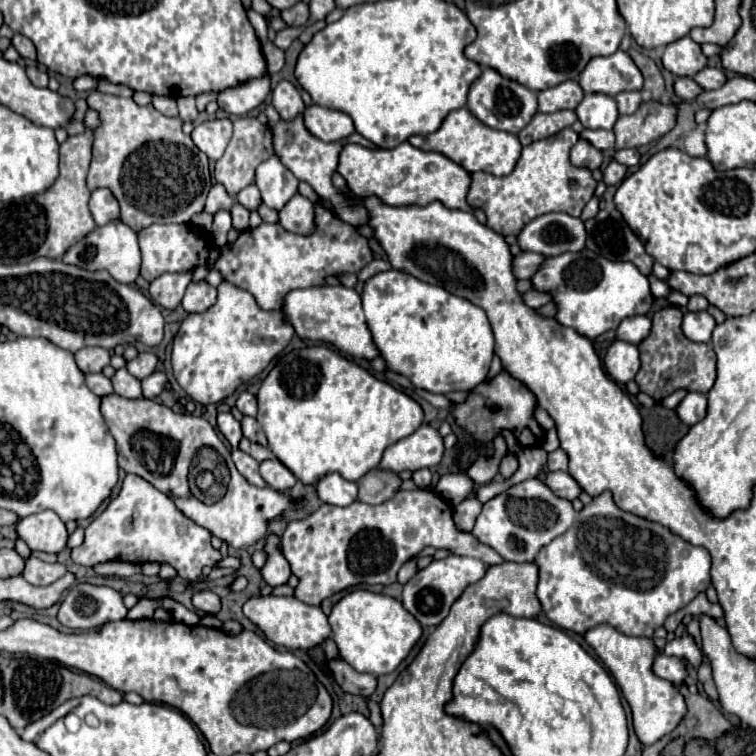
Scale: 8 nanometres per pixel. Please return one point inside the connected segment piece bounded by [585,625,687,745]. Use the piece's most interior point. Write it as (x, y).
(657, 706)

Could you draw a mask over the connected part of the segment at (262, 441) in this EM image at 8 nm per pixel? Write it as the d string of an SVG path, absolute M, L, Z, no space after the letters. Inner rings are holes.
M243 417L241 425L243 425L243 435L245 435L247 439L251 439L253 443L259 443L259 445L267 445L267 437L265 437L265 433L259 429L255 417Z

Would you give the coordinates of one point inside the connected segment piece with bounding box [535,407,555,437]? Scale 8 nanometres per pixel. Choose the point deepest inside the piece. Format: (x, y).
(546, 421)

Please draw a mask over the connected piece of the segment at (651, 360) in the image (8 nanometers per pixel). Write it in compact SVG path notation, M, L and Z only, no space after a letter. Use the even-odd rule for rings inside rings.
M665 307L653 315L653 329L651 335L639 343L639 353L641 353L641 369L635 377L639 389L647 395L651 395L655 401L665 399L667 395L675 393L677 389L685 391L699 391L699 393L709 393L715 379L715 353L711 345L707 343L693 343L689 341L683 331L681 331L681 309L679 307Z

